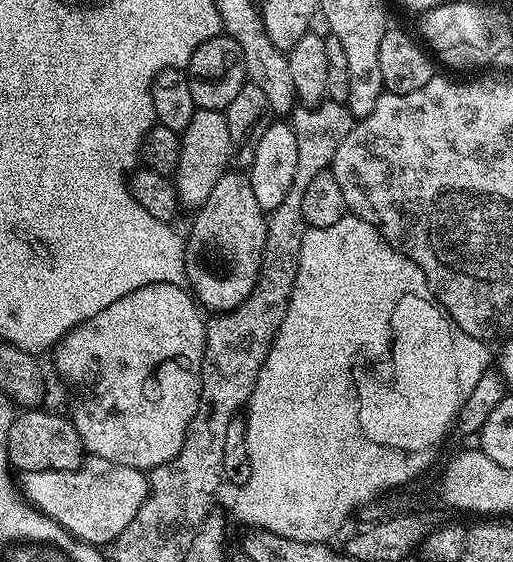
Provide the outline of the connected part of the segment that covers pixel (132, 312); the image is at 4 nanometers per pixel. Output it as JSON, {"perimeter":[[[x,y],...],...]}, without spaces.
{"perimeter":[[[177,283],[144,285],[128,293],[128,297],[112,301],[108,309],[100,309],[96,317],[88,317],[88,321],[76,325],[54,344],[54,367],[70,386],[68,418],[90,455],[149,473],[180,453],[202,388],[207,324],[202,315],[203,308],[185,286]]]}

